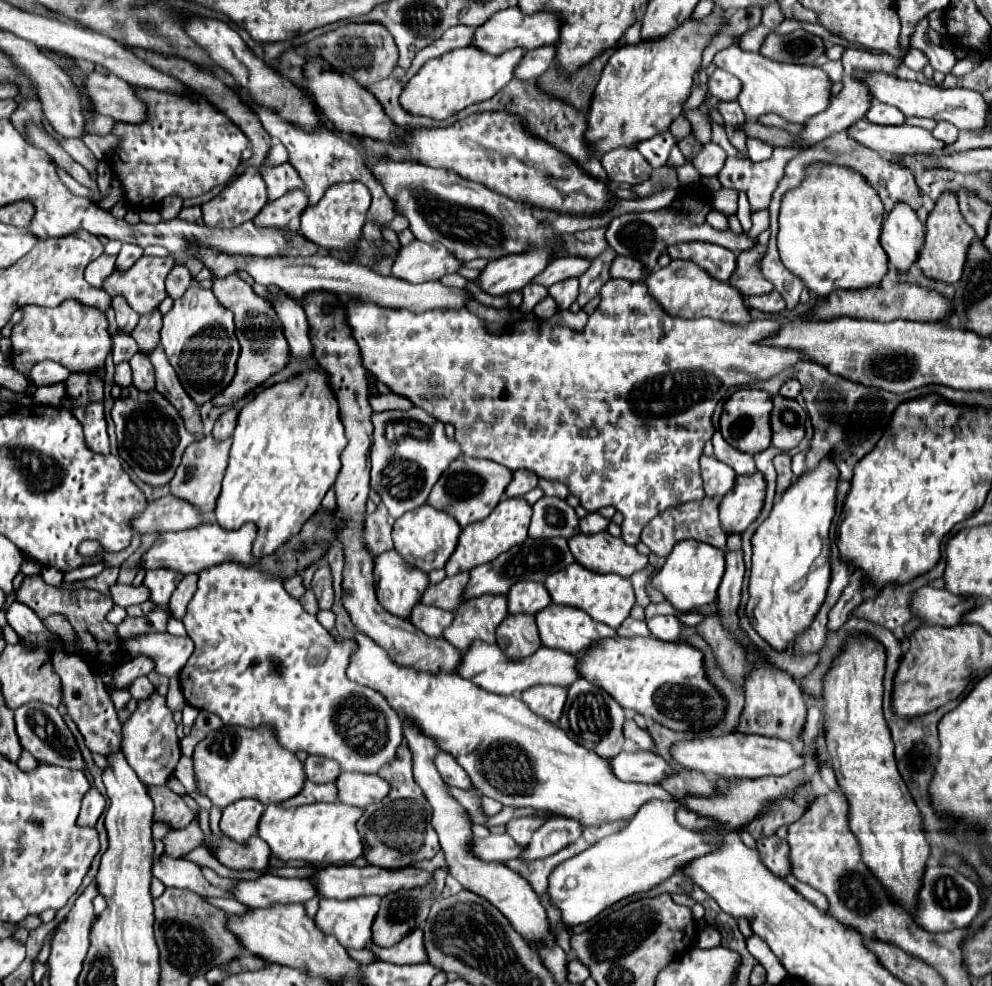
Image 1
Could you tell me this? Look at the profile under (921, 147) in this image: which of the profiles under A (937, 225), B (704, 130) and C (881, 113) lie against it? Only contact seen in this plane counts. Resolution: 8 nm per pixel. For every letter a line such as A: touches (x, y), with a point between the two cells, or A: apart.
A: apart
B: apart
C: touches (882, 124)

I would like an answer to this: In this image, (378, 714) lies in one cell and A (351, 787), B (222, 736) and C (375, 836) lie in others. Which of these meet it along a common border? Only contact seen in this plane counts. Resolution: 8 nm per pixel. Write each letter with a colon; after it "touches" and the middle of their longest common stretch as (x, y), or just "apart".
A: touches (360, 772)
B: touches (261, 726)
C: touches (392, 759)

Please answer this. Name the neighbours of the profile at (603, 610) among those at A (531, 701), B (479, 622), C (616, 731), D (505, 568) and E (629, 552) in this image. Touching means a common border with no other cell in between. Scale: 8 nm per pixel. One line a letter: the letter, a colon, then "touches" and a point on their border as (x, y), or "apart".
A: apart
B: apart
C: apart
D: touches (556, 571)
E: touches (599, 572)

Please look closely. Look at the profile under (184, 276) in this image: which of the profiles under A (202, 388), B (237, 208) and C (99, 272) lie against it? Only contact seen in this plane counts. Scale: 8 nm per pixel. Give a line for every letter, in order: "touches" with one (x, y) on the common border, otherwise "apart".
A: touches (184, 293)
B: apart
C: apart

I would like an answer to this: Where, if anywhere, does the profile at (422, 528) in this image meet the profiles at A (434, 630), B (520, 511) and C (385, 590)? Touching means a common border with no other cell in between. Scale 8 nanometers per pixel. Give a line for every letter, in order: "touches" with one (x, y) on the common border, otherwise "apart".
A: apart
B: touches (454, 548)
C: touches (408, 562)

